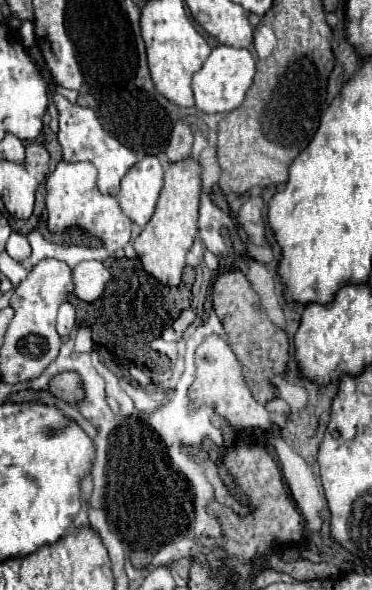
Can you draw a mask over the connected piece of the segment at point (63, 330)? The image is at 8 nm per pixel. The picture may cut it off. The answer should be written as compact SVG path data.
M62 302L60 310L58 310L56 330L58 330L60 336L68 336L74 328L76 328L76 312L74 312L74 306L70 302Z

